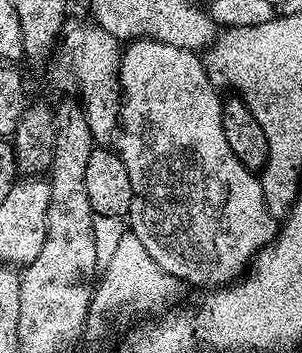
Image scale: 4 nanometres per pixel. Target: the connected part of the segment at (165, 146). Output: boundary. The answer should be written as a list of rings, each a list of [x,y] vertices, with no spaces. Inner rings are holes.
[[[134,40],[123,49],[120,57],[120,126],[114,140],[115,151],[119,152],[122,162],[126,162],[126,174],[130,174],[130,210],[126,217],[130,231],[136,235],[138,242],[146,246],[146,254],[158,262],[158,266],[176,281],[197,284],[200,290],[211,290],[232,283],[249,267],[257,252],[271,245],[278,231],[278,220],[272,217],[269,201],[265,200],[263,188],[257,173],[242,166],[234,150],[226,143],[226,134],[222,130],[222,96],[204,69],[203,59],[195,51],[170,46],[161,40]]]

